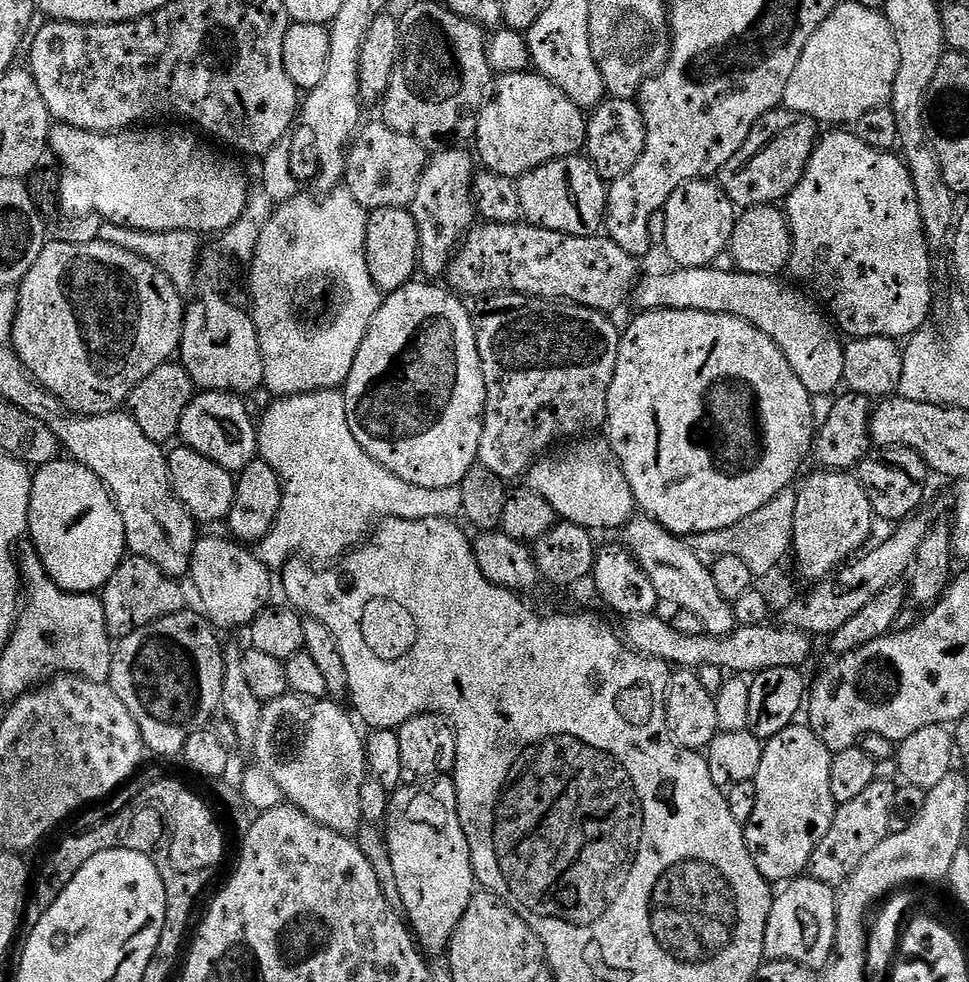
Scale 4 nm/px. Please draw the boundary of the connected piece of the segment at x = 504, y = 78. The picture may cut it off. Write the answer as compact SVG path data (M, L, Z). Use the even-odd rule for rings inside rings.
M532 70L506 73L495 77L490 95L485 99L484 107L480 110L474 137L474 145L476 144L474 152L479 163L487 171L496 175L519 178L536 168L541 168L543 164L549 164L552 160L577 155L584 148L584 135L587 133L585 113L578 106L574 106L570 98L566 98L566 94L559 86Z

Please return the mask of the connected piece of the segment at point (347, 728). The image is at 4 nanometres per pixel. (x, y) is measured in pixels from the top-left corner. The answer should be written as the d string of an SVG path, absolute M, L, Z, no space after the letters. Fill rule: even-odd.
M295 694L267 701L262 710L262 722L256 735L254 751L260 763L259 771L271 777L295 807L330 830L356 834L364 820L364 808L360 803L364 800L364 780L368 776L368 759L364 753L366 740L362 732L360 736L356 729L357 721L351 715L348 717L339 706L335 699L319 700Z

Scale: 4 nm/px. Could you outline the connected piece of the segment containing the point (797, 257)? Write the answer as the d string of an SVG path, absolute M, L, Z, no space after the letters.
M832 130L829 132L832 132L829 136L821 135L819 137L817 146L812 151L810 162L804 171L804 176L798 182L795 190L789 194L786 201L788 228L792 231L792 256L788 259L788 268L793 276L791 279L797 285L807 289L827 309L835 327L845 337L891 336L893 338L907 338L912 333L919 332L921 328L929 323L928 315L932 312L933 253L928 247L928 239L922 226L922 214L918 210L918 198L914 194L914 182L910 178L907 166L904 165L903 159L899 155L893 154L891 151L872 149L866 142L862 142L856 136L855 131L852 130Z

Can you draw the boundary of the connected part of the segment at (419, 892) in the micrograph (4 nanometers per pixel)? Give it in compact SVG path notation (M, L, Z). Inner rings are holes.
M447 775L415 784L404 784L391 793L389 800L392 801L388 804L386 839L398 882L398 892L402 898L403 915L410 925L413 937L425 953L443 953L458 922L462 922L462 914L466 914L466 906L470 906L473 892L478 888L476 875L472 869L470 846L466 842L466 834L462 830L462 822L456 809L455 779Z

